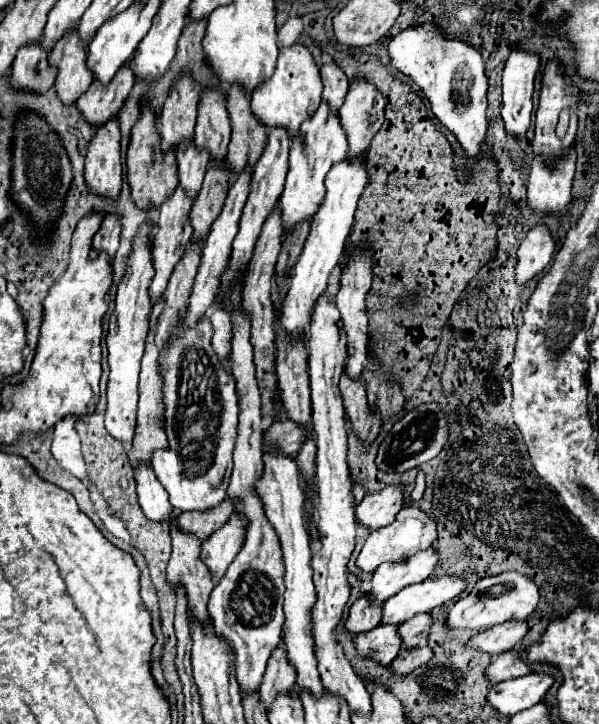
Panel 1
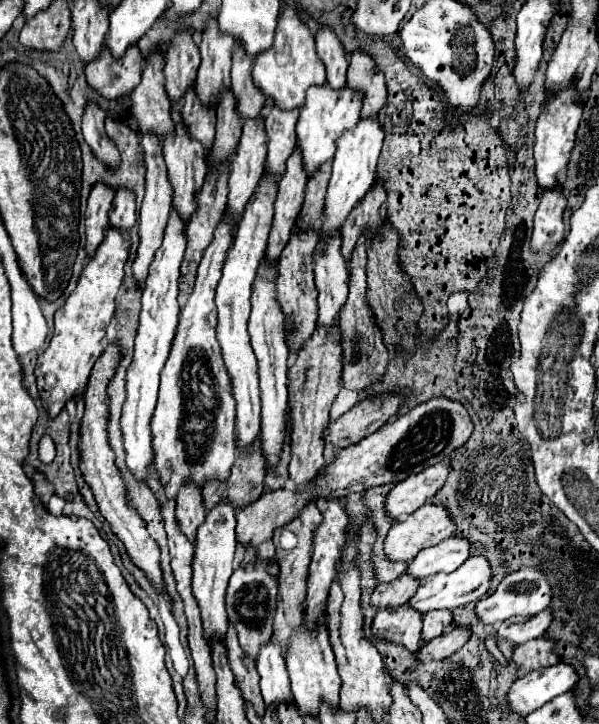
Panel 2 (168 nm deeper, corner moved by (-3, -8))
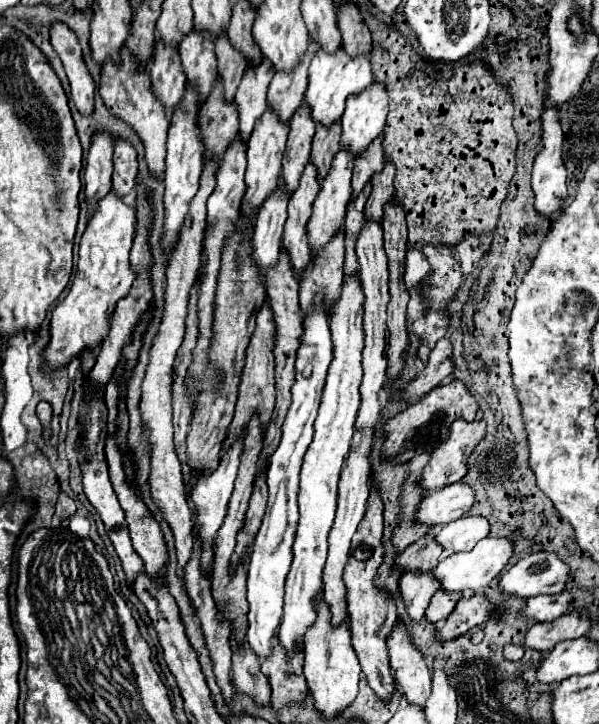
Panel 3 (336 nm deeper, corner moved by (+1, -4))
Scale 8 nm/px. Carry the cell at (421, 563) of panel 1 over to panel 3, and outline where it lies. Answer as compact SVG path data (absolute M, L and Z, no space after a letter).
M464 515L452 523L446 523L436 535L436 539L440 545L444 545L444 549L452 549L458 553L472 549L488 533L490 533L490 523L486 517Z

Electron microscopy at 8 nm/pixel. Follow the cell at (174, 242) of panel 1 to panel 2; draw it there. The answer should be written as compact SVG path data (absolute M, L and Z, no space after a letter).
M172 107L172 117L176 123L176 135L172 139L164 141L164 159L166 159L166 167L168 167L168 177L172 183L172 205L178 213L178 217L182 219L184 225L190 223L192 215L198 209L196 203L196 193L200 191L200 187L204 185L204 177L206 177L206 153L202 153L198 141L190 141L190 137L186 137L186 129L182 125L182 117L180 117L180 107Z

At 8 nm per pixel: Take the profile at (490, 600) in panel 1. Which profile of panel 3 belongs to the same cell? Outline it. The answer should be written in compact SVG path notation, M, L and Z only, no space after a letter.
M538 551L520 559L508 573L502 575L500 587L508 595L534 597L554 595L564 591L570 567L556 555Z

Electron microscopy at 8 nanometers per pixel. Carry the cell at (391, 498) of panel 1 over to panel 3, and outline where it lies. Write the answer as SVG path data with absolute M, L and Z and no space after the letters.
M456 419L450 427L450 435L432 453L428 467L422 473L420 485L426 491L460 481L468 473L468 457L476 445L486 437L486 421L464 421Z

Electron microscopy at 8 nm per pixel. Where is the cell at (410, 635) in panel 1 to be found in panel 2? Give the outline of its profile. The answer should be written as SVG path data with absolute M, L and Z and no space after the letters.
M448 609L426 613L424 627L422 627L422 639L430 641L434 637L440 637L444 633L444 629L450 627L450 623L452 623L452 613Z

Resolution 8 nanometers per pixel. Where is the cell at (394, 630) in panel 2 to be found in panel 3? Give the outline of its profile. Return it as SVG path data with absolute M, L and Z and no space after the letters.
M406 571L400 579L400 593L406 603L406 611L414 621L424 617L424 611L432 595L440 589L440 581L434 577L434 571Z

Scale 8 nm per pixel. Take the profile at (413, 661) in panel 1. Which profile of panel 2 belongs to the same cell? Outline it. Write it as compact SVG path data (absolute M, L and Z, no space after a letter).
M448 629L444 635L422 645L416 653L416 659L420 663L442 661L442 659L450 657L452 653L456 653L468 641L468 637L470 637L470 629Z

